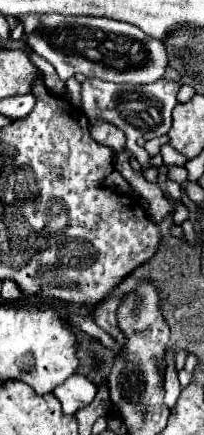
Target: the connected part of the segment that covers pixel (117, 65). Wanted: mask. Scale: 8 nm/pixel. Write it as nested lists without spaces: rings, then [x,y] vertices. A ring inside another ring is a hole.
[[[22,16],[18,18],[24,24],[24,32],[28,36],[28,46],[42,58],[46,58],[58,72],[60,80],[66,82],[72,74],[82,72],[86,78],[100,78],[108,82],[128,82],[128,84],[152,84],[154,80],[164,78],[164,72],[170,64],[166,46],[160,40],[154,40],[140,28],[108,20],[108,18],[90,18],[90,16]]]

